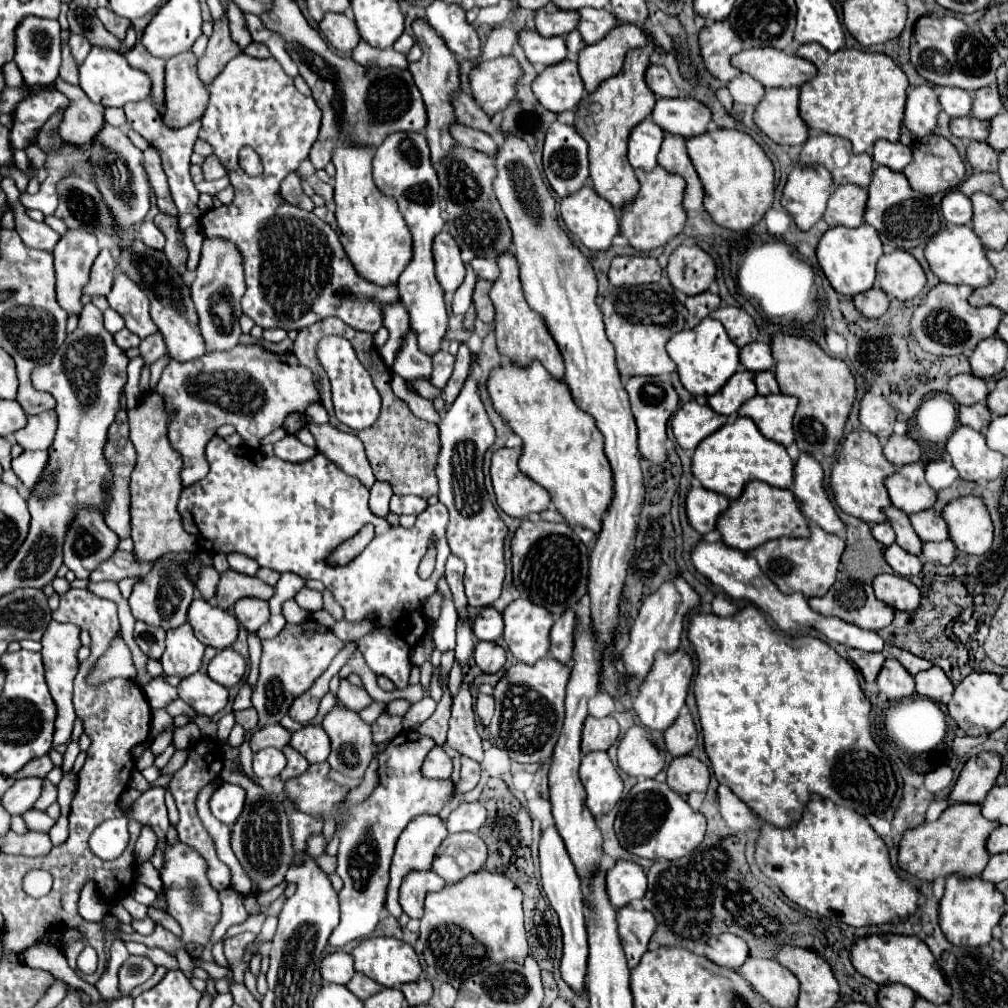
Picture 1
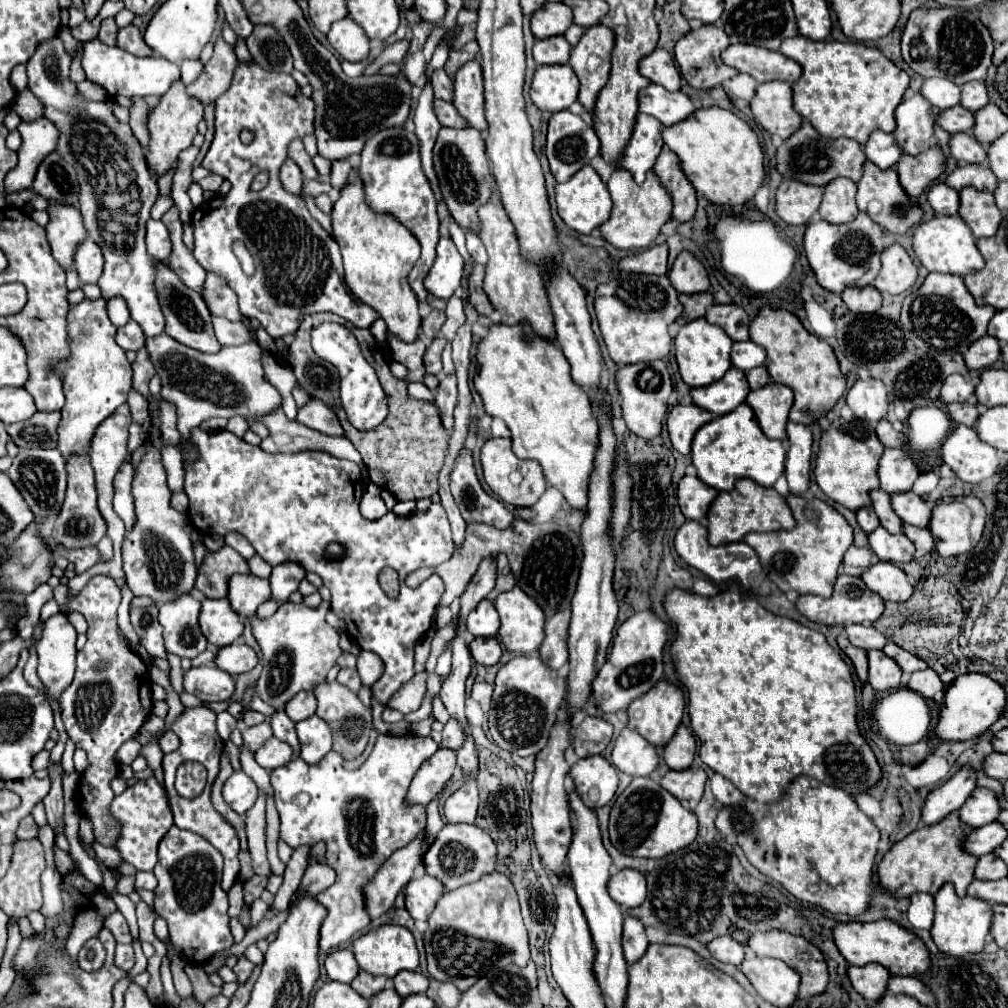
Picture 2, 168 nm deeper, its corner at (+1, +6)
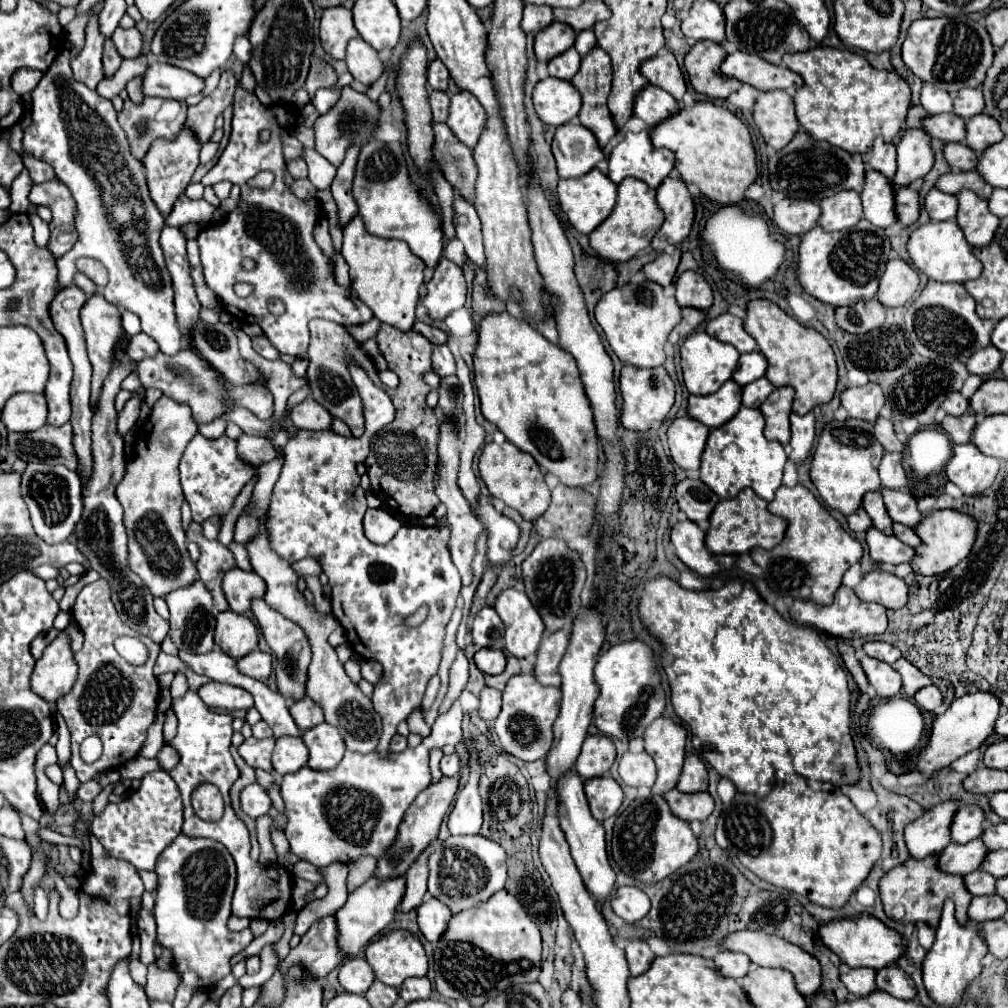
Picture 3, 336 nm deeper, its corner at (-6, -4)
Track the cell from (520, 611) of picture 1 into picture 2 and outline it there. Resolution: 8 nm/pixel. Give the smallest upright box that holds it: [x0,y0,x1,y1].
[494,586,544,654]

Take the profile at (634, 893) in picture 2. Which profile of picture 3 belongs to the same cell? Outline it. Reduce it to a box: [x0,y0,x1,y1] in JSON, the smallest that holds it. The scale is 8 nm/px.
[611,886,651,924]

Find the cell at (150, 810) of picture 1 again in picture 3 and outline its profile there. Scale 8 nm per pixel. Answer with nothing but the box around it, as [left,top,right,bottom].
[91,770,183,870]

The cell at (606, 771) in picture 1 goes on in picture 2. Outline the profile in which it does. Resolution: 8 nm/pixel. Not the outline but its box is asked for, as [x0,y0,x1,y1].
[570,756,618,810]

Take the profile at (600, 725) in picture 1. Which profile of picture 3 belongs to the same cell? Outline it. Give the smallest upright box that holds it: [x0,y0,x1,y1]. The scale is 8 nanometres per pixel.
[575,734,615,780]

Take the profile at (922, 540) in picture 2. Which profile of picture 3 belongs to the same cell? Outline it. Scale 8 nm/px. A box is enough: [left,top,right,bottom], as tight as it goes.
[893,524,921,548]

